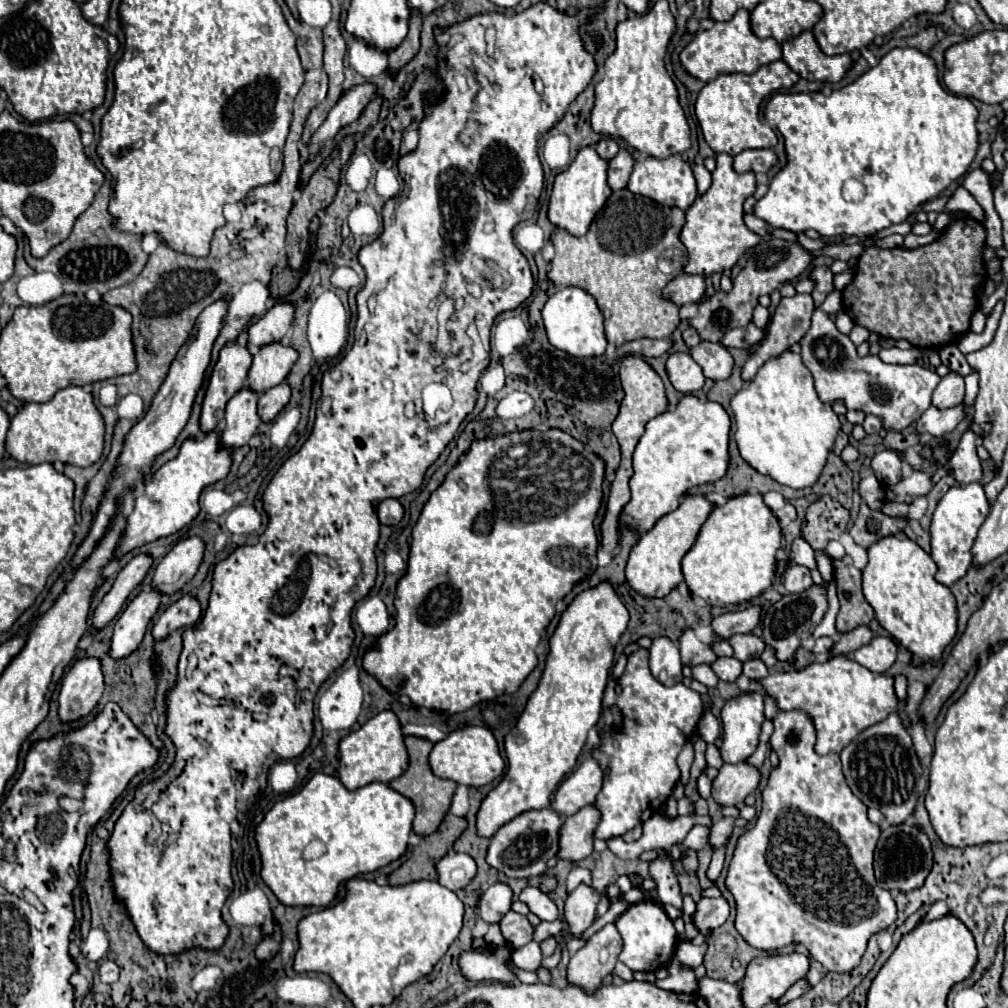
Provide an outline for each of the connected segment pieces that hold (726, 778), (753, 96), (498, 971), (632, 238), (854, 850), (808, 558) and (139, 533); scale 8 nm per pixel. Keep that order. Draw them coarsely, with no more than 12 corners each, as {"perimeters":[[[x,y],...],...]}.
{"perimeters":[[[748,760],[724,764],[712,784],[718,804],[734,806],[760,784]],[[784,60],[754,74],[720,74],[696,100],[716,154],[772,148],[766,96],[800,76]],[[512,944],[458,958],[470,982],[514,984]],[[612,192],[584,236],[556,230],[548,278],[580,286],[606,338],[670,338],[684,210]],[[780,710],[726,886],[760,950],[830,972],[896,920],[840,754]],[[804,538],[792,544],[792,564],[816,568],[814,550]],[[218,434],[152,474],[114,558],[188,526],[230,472]]]}

